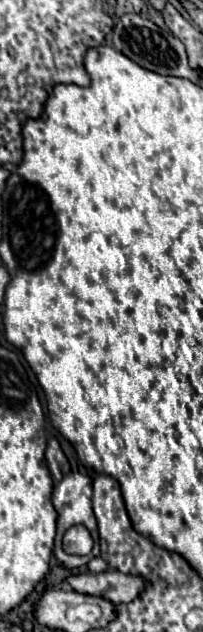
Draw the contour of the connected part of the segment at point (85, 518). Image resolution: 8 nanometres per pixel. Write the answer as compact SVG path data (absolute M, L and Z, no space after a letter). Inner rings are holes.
M68 473L52 493L52 503L58 513L58 523L56 523L56 545L54 553L56 557L70 569L86 565L92 557L100 555L98 547L98 527L94 525L94 513L92 513L92 493L90 487L92 479L80 473ZM72 525L84 525L92 539L94 539L94 549L90 555L68 555L62 551L62 535L66 533L68 527Z

